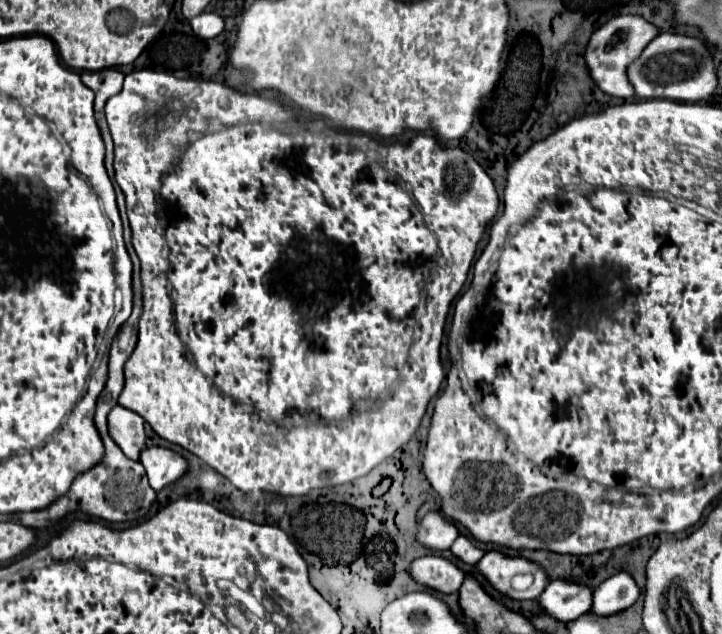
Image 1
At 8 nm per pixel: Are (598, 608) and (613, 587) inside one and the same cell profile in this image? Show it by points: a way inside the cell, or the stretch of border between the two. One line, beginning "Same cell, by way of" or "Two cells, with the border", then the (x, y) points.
Same cell, by way of (599, 605)

